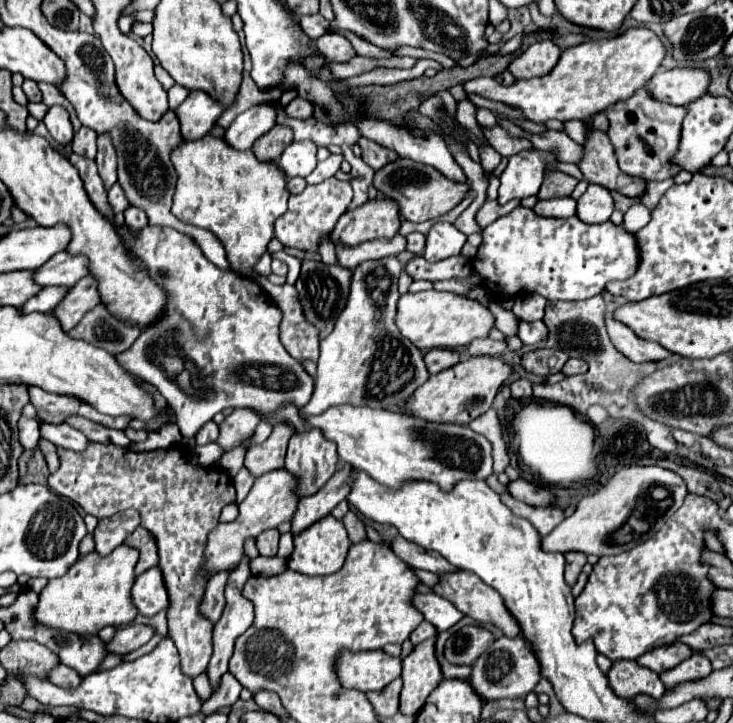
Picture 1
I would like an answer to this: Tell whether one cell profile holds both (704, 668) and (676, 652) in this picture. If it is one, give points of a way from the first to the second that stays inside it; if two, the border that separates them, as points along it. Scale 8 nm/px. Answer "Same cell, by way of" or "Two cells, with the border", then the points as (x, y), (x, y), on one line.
Two cells, with the border (660, 675), (671, 670), (674, 666), (678, 666), (680, 662), (692, 656), (694, 652)

